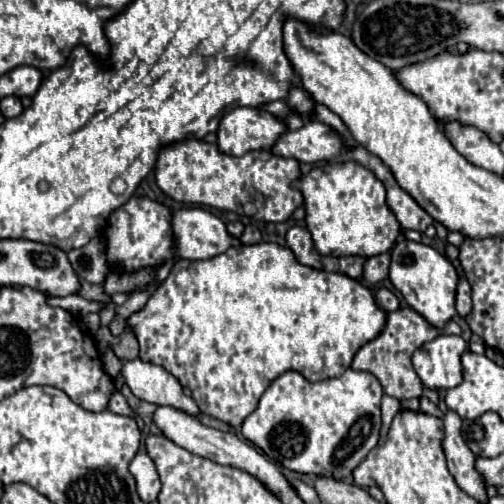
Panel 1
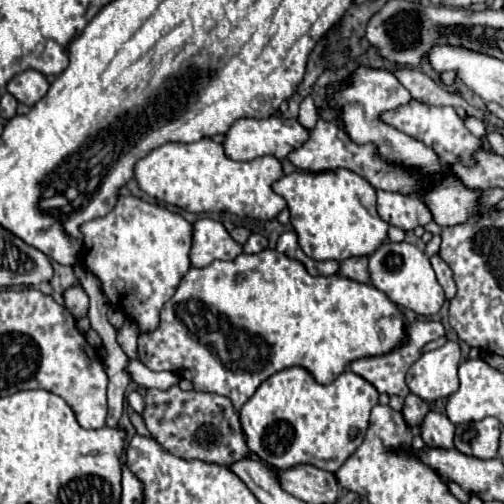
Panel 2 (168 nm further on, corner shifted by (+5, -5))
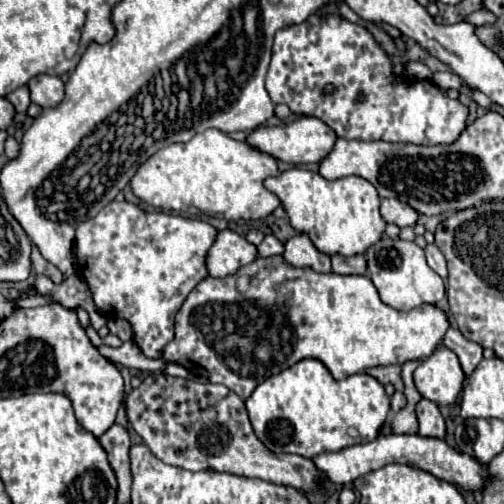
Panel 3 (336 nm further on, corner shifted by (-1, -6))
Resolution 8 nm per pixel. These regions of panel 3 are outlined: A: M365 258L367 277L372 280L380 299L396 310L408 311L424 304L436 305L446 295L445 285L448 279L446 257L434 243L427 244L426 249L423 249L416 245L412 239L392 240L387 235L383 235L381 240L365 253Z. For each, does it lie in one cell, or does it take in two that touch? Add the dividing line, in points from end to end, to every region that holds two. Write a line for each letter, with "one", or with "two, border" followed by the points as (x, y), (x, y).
A: two, border (425, 249), (425, 260), (445, 281)

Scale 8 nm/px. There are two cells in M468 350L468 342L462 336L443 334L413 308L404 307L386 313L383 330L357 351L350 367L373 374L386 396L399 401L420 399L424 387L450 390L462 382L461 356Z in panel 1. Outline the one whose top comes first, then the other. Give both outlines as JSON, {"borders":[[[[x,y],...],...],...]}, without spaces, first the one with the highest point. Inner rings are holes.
{"borders":[[[[411,307],[400,308],[386,313],[386,322],[381,333],[364,344],[352,360],[351,368],[356,371],[370,372],[379,380],[383,393],[397,400],[422,397],[424,385],[412,366],[415,350],[425,342],[433,340],[441,331],[431,326],[421,314]]],[[[440,332],[415,350],[412,366],[424,387],[450,390],[462,382],[461,356],[468,350],[468,342],[462,336]]]]}

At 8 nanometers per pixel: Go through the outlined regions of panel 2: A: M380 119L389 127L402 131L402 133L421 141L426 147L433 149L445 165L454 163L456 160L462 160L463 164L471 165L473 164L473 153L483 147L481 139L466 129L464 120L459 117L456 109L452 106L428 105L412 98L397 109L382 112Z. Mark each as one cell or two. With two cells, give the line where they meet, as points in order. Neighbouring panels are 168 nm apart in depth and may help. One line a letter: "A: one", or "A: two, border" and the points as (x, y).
A: one

